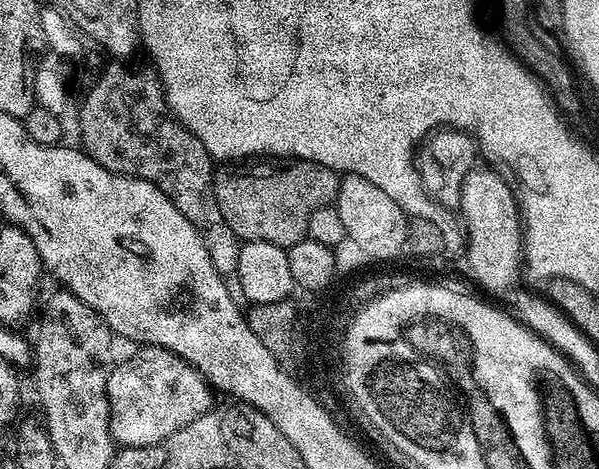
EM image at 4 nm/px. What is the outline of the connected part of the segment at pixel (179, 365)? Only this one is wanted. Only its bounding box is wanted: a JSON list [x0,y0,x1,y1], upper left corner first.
[108,346,213,448]

